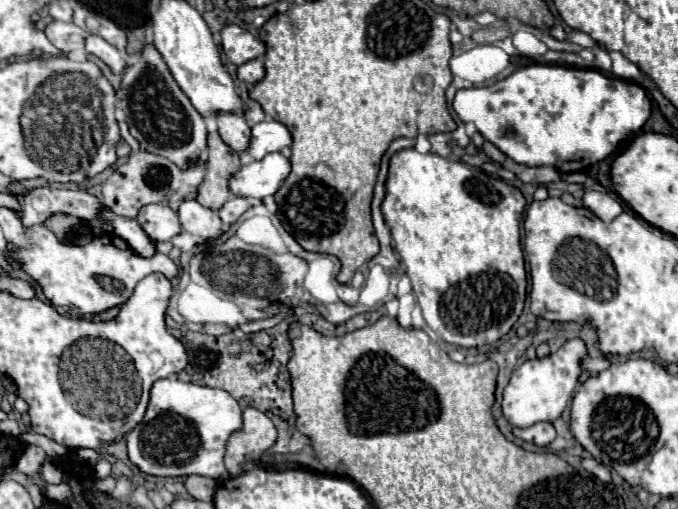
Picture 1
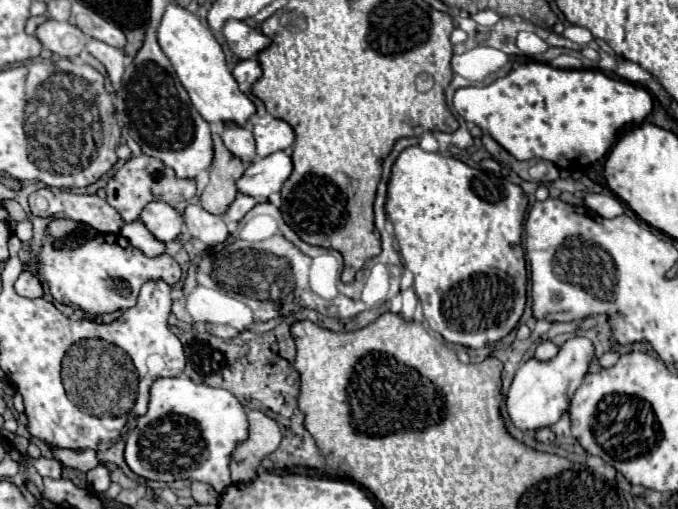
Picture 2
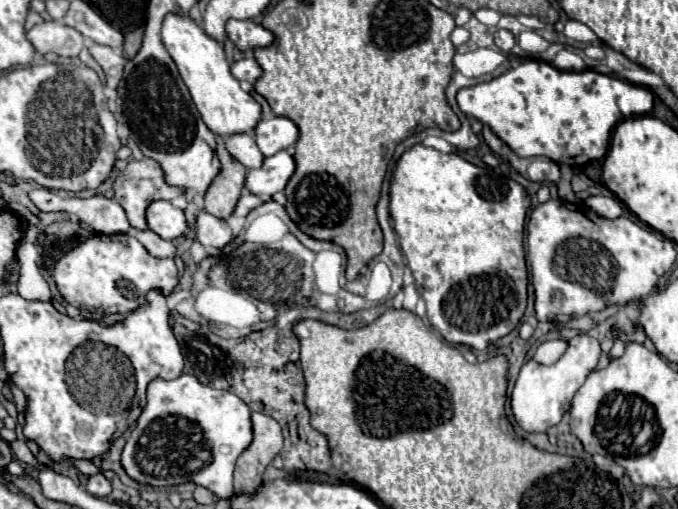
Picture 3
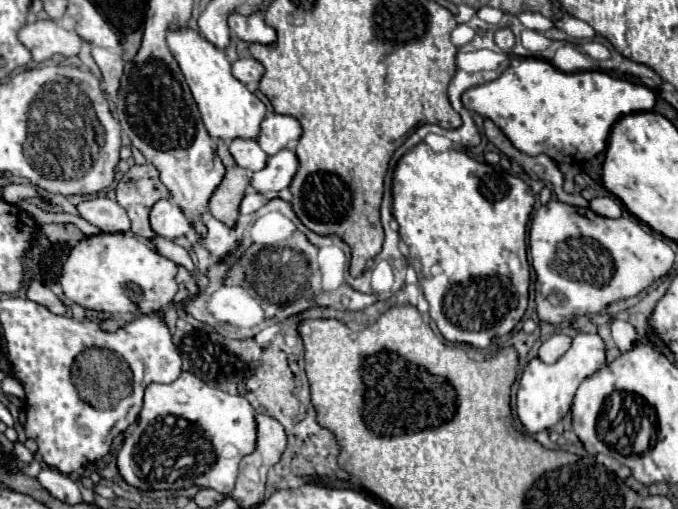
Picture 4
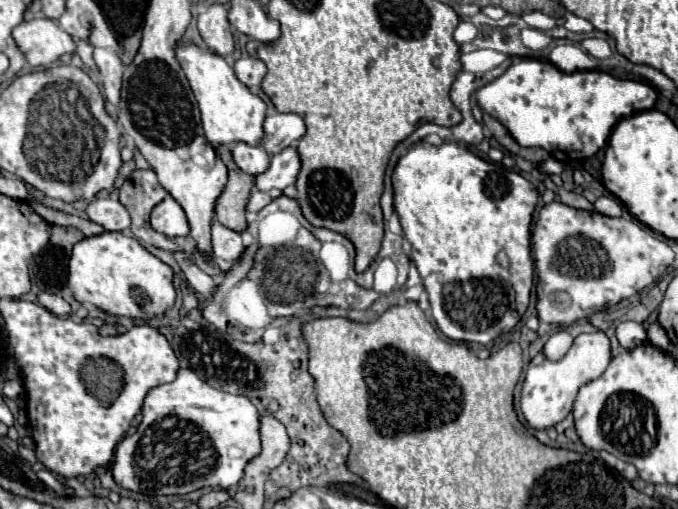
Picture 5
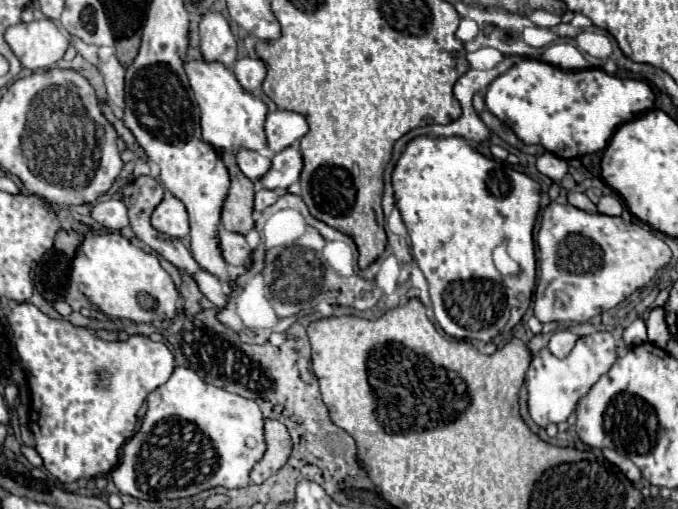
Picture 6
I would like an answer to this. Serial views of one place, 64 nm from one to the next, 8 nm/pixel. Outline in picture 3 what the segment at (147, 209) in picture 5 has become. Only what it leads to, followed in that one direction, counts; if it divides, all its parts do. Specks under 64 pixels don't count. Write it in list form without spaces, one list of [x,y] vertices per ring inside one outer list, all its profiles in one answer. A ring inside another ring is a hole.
[[[152,158],[132,160],[114,182],[114,200],[126,210],[130,226],[148,230],[146,208],[154,200],[172,200],[180,188],[168,186],[160,164]]]

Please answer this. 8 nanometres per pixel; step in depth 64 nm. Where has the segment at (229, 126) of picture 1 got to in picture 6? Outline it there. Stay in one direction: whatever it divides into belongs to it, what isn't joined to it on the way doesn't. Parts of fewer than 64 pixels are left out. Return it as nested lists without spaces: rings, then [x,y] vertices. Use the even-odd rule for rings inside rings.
[[[238,150],[236,152],[236,158],[238,158],[238,168],[244,172],[244,176],[248,176],[252,182],[258,182],[262,180],[262,176],[270,170],[272,162],[270,158],[258,154],[258,152],[252,152],[252,150]]]

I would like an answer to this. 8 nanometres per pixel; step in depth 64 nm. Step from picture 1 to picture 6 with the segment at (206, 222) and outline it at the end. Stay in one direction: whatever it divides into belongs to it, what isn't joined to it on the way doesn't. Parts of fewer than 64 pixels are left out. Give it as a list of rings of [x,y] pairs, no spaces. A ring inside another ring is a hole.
[[[220,228],[220,242],[222,242],[222,256],[232,266],[250,266],[252,264],[252,250],[246,244],[246,238],[236,232],[228,232]]]

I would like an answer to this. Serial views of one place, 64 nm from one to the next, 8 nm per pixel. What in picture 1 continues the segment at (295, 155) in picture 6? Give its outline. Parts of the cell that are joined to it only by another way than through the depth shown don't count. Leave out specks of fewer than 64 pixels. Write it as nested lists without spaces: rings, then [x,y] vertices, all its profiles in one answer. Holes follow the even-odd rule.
[[[272,152],[262,160],[254,160],[242,166],[240,172],[230,178],[230,190],[236,196],[262,200],[278,192],[288,172],[290,160],[284,158],[280,152]]]

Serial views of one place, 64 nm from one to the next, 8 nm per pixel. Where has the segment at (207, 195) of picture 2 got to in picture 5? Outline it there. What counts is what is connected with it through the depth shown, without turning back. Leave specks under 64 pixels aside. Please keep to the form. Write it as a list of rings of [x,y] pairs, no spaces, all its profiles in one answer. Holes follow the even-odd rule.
[[[218,146],[216,152],[228,168],[228,184],[222,192],[222,196],[218,198],[216,220],[234,232],[244,232],[248,228],[246,206],[248,206],[250,190],[254,186],[254,178],[250,174],[242,172],[240,168],[236,168],[228,146]]]

